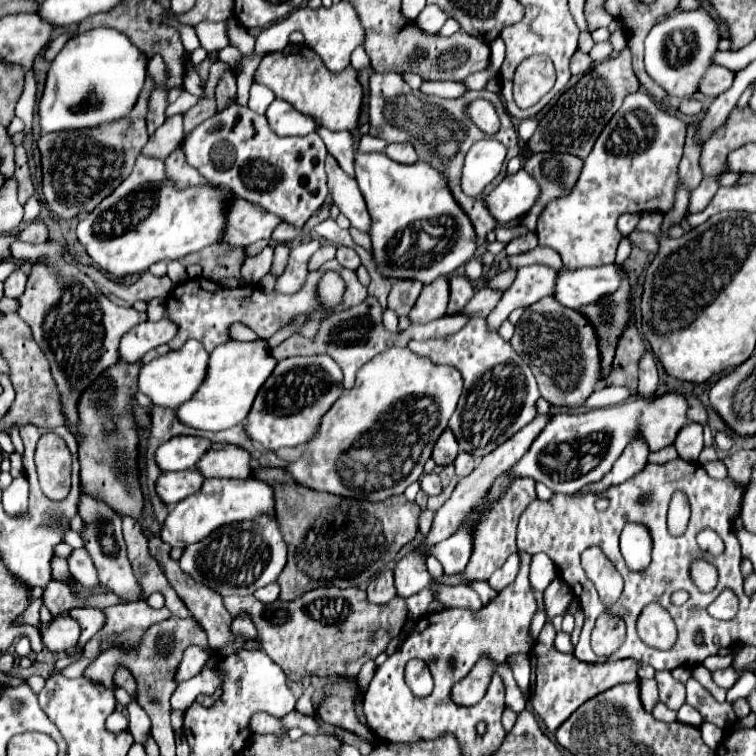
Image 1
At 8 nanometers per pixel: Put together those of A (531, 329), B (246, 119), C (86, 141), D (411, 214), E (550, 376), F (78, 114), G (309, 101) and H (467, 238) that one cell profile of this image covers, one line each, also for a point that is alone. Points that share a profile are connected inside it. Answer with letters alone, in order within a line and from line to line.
A E
B
C
D H
F
G

